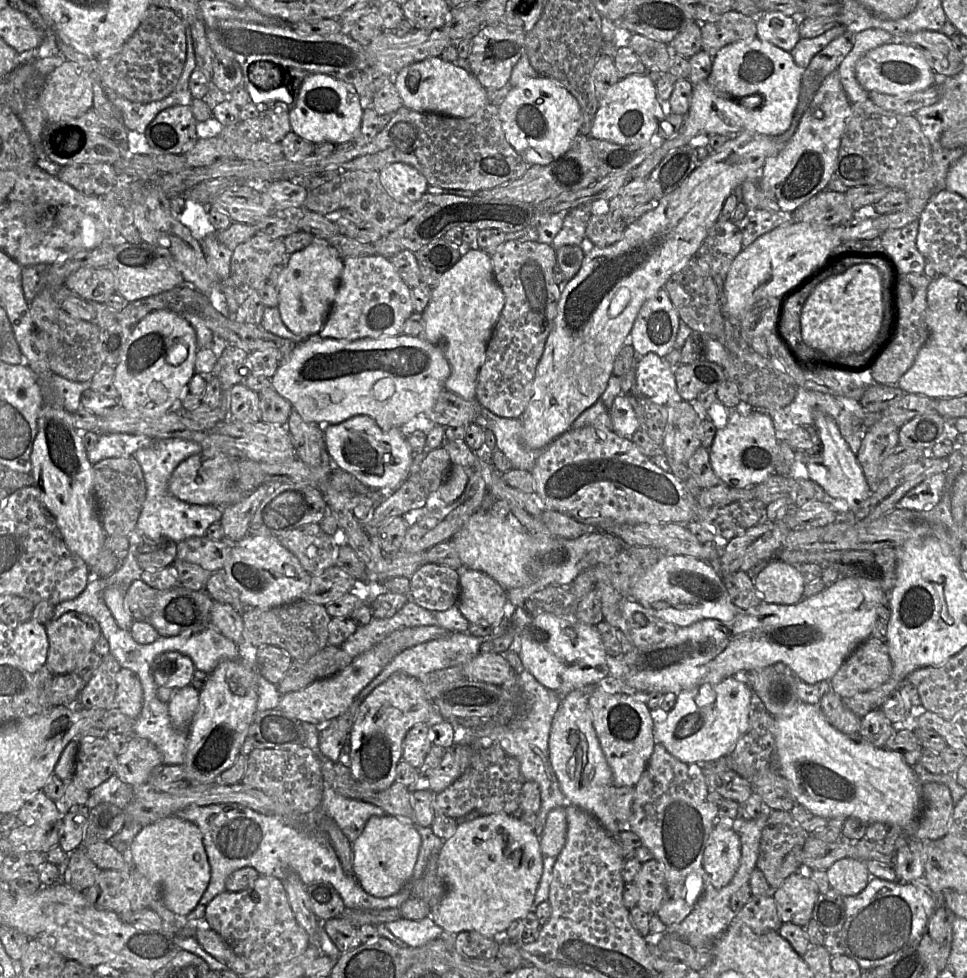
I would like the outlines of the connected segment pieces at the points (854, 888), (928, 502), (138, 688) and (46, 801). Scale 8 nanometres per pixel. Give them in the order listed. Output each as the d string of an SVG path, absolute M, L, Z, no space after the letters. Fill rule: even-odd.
M853 858L836 861L826 872L830 888L842 897L859 894L866 888L871 878L865 863Z
M945 473L931 475L908 491L899 500L897 507L916 511L930 510L940 502L945 490Z
M127 668L117 674L115 706L128 717L136 720L143 706L143 689L138 676Z
M42 790L30 797L15 815L19 822L26 825L48 823L63 816L57 810L55 801L50 799Z

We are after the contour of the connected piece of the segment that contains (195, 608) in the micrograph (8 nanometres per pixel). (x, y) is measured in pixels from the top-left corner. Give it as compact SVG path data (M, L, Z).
M137 579L126 590L124 603L135 621L149 623L162 637L190 636L212 627L210 611L213 599L205 590L195 591L182 585L158 590Z

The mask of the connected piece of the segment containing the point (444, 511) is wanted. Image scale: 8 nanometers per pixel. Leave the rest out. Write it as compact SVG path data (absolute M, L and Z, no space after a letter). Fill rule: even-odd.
M477 469L470 470L470 476L462 495L452 503L431 510L421 508L403 515L409 528L401 545L401 550L409 553L424 552L428 548L450 540L468 521L468 519L480 508L487 494L487 485Z

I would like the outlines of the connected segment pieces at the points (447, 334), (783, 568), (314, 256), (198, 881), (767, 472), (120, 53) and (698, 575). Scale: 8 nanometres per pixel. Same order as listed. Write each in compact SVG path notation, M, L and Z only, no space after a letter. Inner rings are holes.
M471 249L461 256L432 288L430 302L422 312L422 336L437 346L450 364L451 373L444 390L465 400L476 399L478 372L504 304L504 293L493 275L491 255L479 249Z
M769 562L754 578L754 585L763 602L793 605L804 598L804 580L797 567Z
M312 243L291 256L285 255L283 269L279 277L277 308L283 323L291 332L306 338L320 332L334 303L342 271L343 259L339 257L337 251L330 245Z
M176 815L142 827L128 846L131 863L159 886L162 902L173 913L186 916L199 903L210 881L210 865L199 828Z
M756 409L750 414L730 411L726 426L717 430L709 448L712 469L720 482L729 488L758 486L775 473L779 443L767 412Z
M150 6L139 27L122 47L109 58L100 60L102 84L105 90L112 90L132 102L159 101L174 91L183 72L186 56L186 24L173 10Z
M665 555L663 557L661 557L658 562L652 566L639 580L638 582L634 585L634 587L632 588L631 592L630 592L630 598L636 600L637 602L639 602L643 607L645 607L646 609L648 609L649 611L651 611L651 613L667 622L670 622L674 625L676 625L678 628L681 628L681 627L687 627L697 621L700 621L700 620L704 620L704 619L716 619L716 620L721 620L721 621L730 621L732 619L734 619L736 617L736 615L739 613L739 611L744 611L744 610L739 610L733 603L732 601L730 600L730 597L728 595L728 592L727 592L727 589L726 589L726 586L725 586L725 583L723 581L723 578L721 577L721 575L718 573L718 571L713 567L713 565L711 563L708 563L706 561L703 561L703 560L700 560L700 559L697 559L697 558L694 558L692 556L683 556L683 555Z

